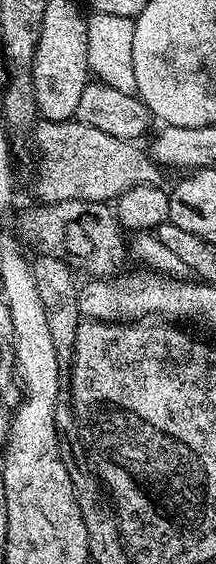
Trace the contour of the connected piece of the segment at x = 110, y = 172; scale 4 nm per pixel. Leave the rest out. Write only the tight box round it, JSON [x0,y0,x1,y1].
[32,118,160,203]

